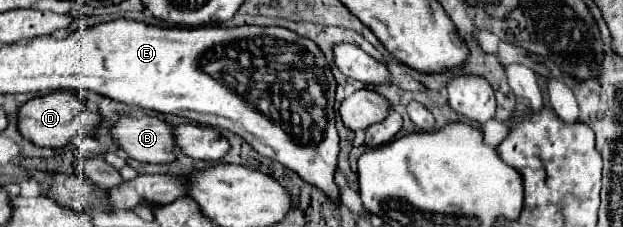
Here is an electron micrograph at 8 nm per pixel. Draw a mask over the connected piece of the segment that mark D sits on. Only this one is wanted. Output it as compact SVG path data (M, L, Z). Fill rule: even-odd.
M51 92L39 98L29 100L27 104L21 106L19 110L19 132L45 148L63 148L65 144L73 142L73 138L81 134L93 136L101 122L101 116L97 112L91 112L81 98L77 98L71 92Z

